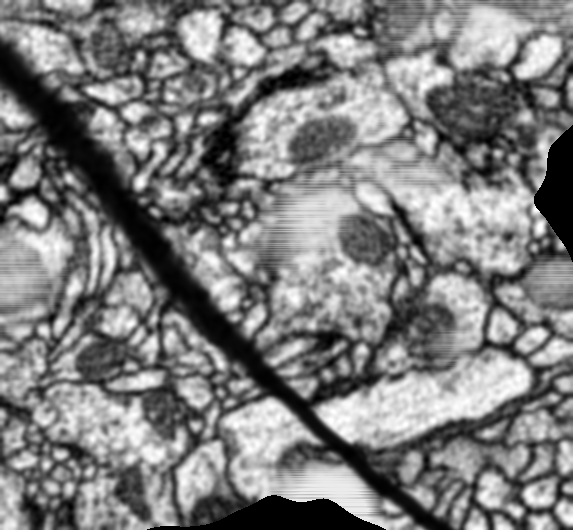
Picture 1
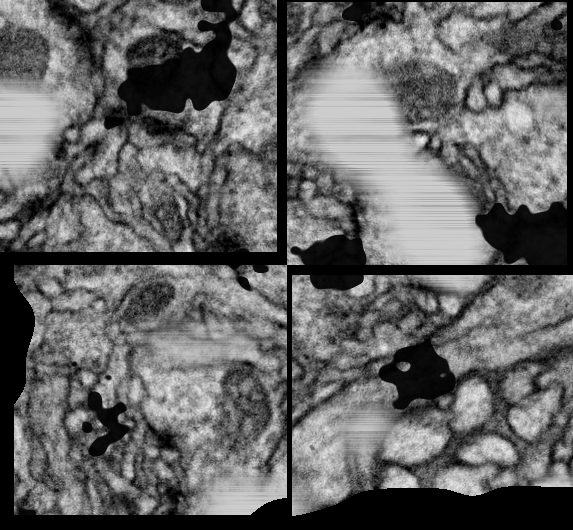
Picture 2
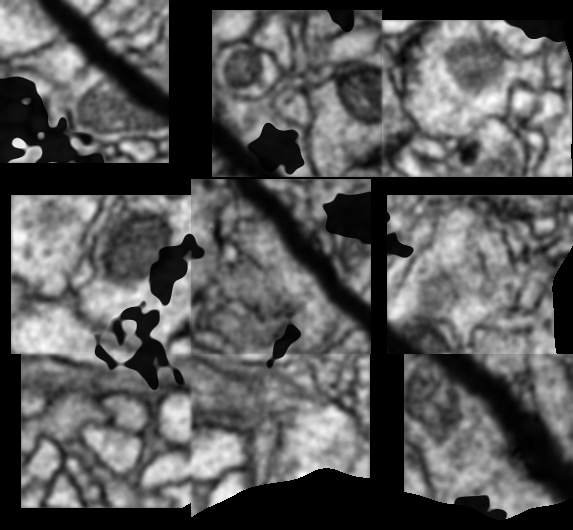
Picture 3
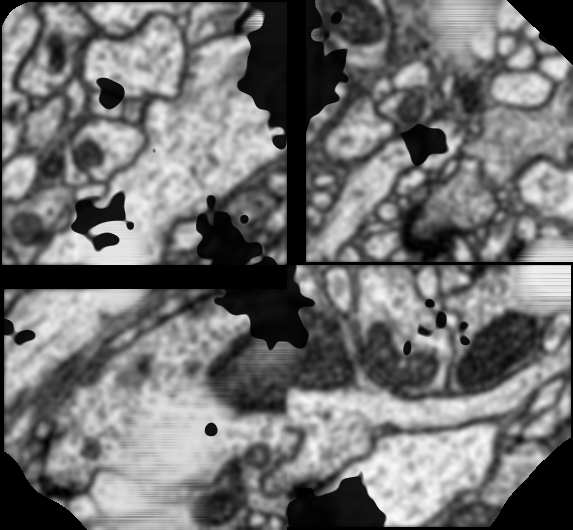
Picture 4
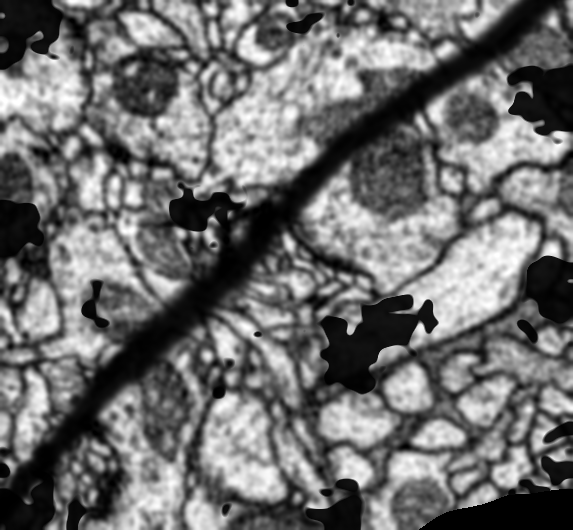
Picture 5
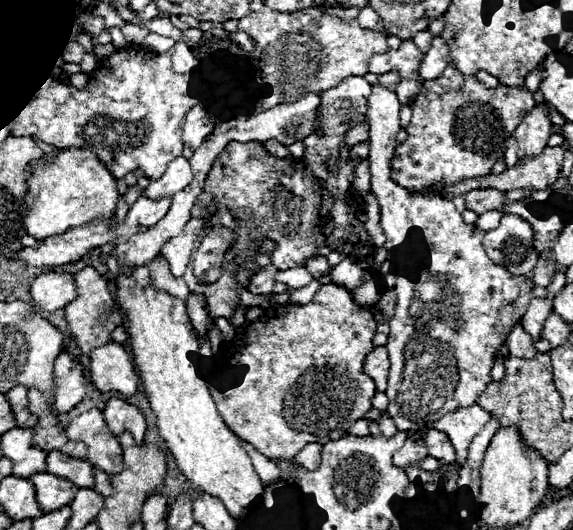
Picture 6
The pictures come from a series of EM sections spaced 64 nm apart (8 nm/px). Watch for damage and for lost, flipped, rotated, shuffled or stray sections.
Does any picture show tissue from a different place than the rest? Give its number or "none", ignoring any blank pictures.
4

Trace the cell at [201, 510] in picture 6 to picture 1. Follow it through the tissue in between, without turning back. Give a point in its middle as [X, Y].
[502, 328]

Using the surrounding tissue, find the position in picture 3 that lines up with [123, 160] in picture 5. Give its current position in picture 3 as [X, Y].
[386, 166]

